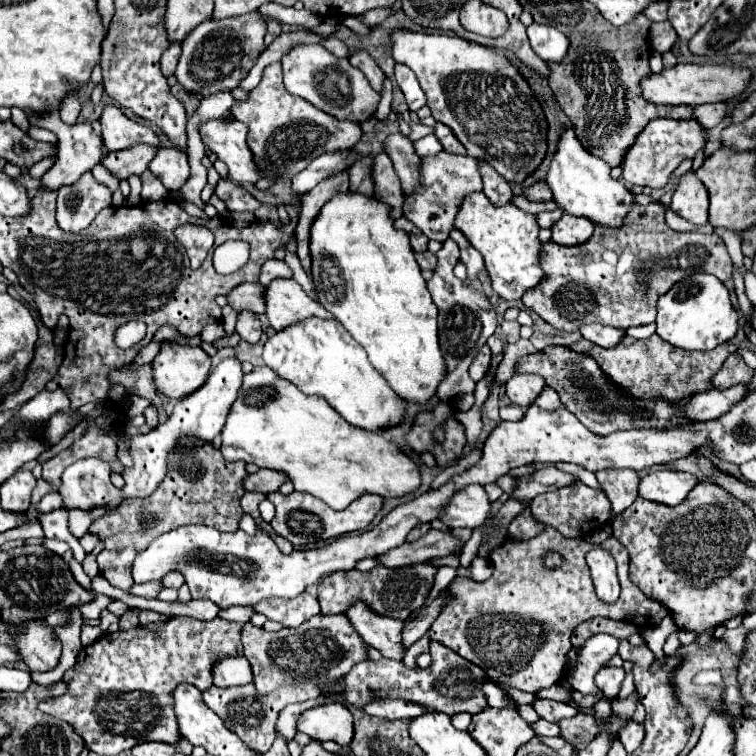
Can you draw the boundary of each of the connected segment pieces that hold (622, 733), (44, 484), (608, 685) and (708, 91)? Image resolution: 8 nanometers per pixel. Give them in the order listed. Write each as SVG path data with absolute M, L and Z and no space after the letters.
M629 720L629 722L619 730L619 740L623 742L623 746L625 746L625 750L627 750L629 754L639 748L639 744L643 742L643 736L645 736L643 724L641 724L641 722L635 722L635 720Z
M39 478L39 480L37 480L37 486L35 486L33 494L31 494L31 504L37 504L37 502L39 502L45 494L49 494L49 492L53 492L53 484L47 482L47 480L43 480L43 478Z
M605 666L597 672L595 676L595 684L601 688L601 692L611 698L611 694L617 694L621 688L621 682L625 678L623 668L613 668L613 666Z
M677 64L673 68L663 68L657 74L647 74L641 80L641 96L653 104L707 104L707 102L723 102L727 98L739 96L749 82L751 72L739 68L725 66L707 66L707 64Z

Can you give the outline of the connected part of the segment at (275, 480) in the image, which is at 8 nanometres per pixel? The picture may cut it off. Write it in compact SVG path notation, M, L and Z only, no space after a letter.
M259 470L255 474L249 474L249 478L245 478L245 490L247 492L263 492L263 494L271 494L277 492L279 486L289 480L287 474L277 472L277 470Z

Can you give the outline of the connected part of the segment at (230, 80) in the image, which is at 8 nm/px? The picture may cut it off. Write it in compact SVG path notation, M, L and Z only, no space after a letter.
M259 10L247 12L247 14L239 16L239 18L225 18L223 22L219 22L219 20L201 22L183 40L183 54L181 54L179 66L175 70L177 80L187 90L199 92L201 96L207 96L207 94L213 94L213 92L219 92L219 90L225 90L225 88L233 90L247 76L247 72L251 70L251 66L255 64L255 60L259 58L259 54L265 50L265 44L263 44L265 32L267 32L267 22L261 18Z

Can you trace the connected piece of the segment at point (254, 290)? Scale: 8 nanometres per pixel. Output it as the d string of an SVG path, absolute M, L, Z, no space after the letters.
M239 284L227 294L227 302L235 312L249 310L255 314L263 314L261 302L261 284Z

